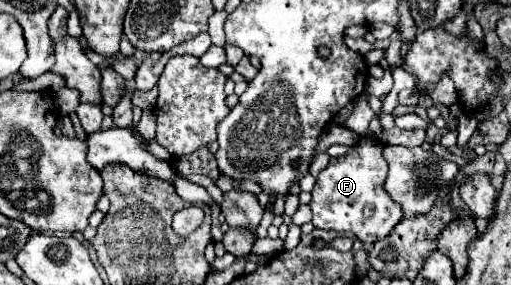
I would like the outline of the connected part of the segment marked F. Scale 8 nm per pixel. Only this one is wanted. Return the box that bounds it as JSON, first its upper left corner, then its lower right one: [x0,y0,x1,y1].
[309,139,403,243]

